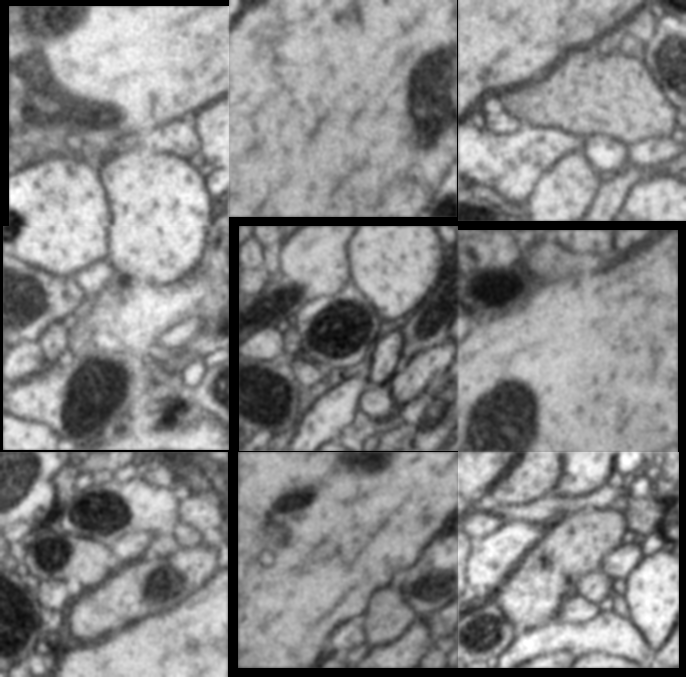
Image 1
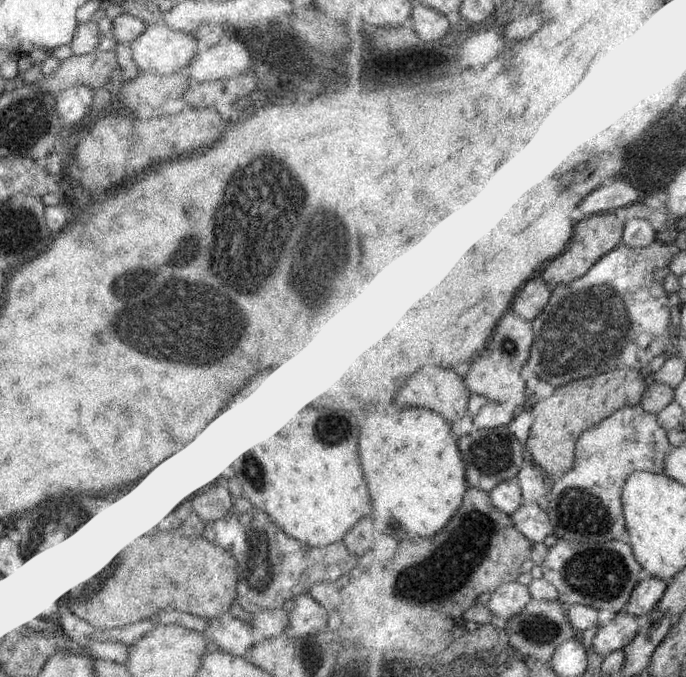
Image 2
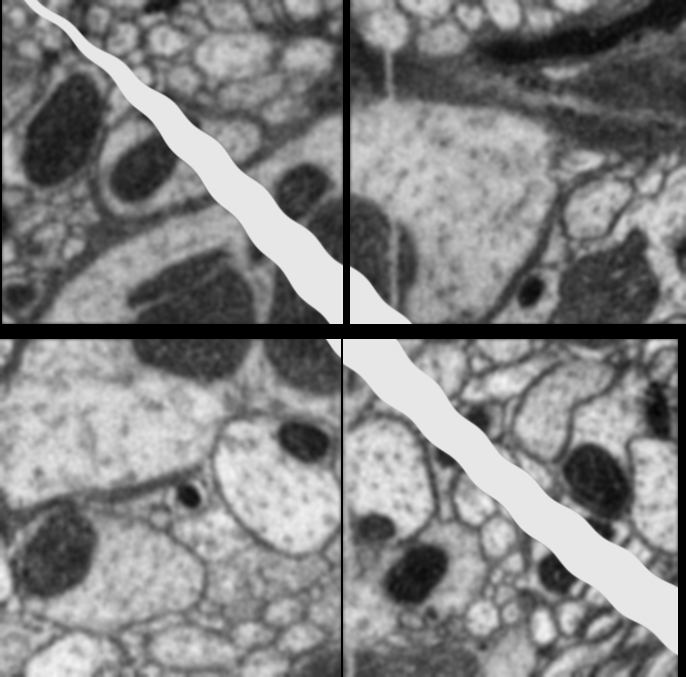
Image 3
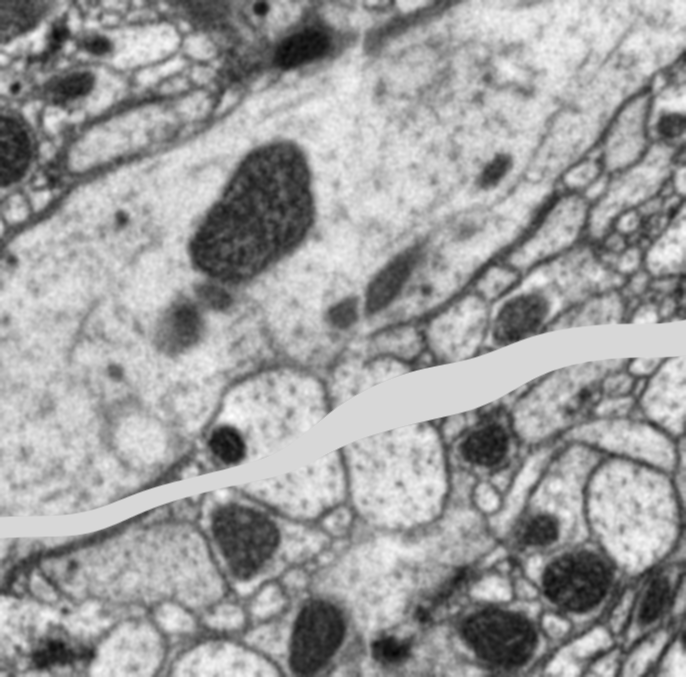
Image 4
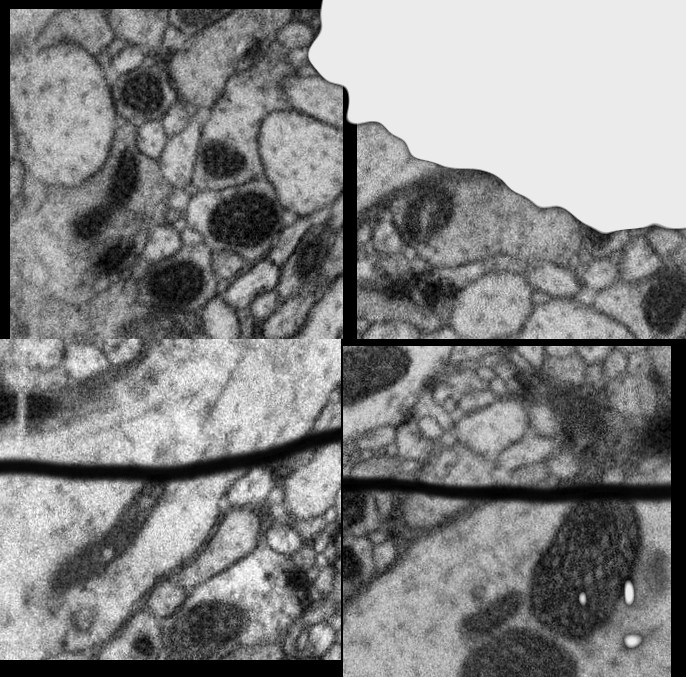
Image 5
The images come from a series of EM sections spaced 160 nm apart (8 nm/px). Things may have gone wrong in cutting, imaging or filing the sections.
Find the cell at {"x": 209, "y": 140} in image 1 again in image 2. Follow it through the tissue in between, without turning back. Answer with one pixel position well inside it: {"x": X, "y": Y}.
{"x": 499, "y": 377}

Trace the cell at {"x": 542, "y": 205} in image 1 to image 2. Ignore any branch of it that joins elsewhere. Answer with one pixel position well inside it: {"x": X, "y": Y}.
{"x": 169, "y": 656}

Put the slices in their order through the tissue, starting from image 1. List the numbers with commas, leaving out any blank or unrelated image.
1, 4, 5, 2, 3

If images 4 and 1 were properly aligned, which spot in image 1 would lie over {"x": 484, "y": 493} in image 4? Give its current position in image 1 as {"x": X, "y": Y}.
{"x": 259, "y": 246}

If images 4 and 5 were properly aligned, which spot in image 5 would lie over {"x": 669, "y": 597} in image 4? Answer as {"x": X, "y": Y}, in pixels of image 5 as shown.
{"x": 326, "y": 228}

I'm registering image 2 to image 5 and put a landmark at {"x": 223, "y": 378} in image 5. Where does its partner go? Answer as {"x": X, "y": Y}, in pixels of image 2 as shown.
{"x": 552, "y": 21}

